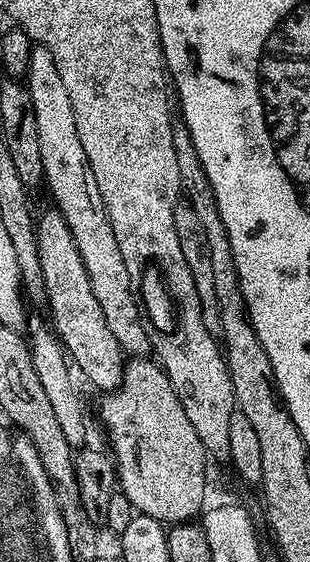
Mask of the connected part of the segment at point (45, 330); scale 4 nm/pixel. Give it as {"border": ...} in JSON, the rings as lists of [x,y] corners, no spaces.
{"border":[[[30,314],[25,322],[25,335],[31,353],[31,365],[35,369],[36,376],[40,378],[40,384],[44,386],[44,392],[47,393],[48,401],[52,404],[52,411],[55,412],[59,425],[62,426],[62,432],[66,434],[67,443],[75,449],[81,449],[86,446],[87,439],[85,403],[81,400],[80,393],[77,392],[77,383],[73,380],[75,371],[61,340],[53,327],[44,318],[42,319]]]}

